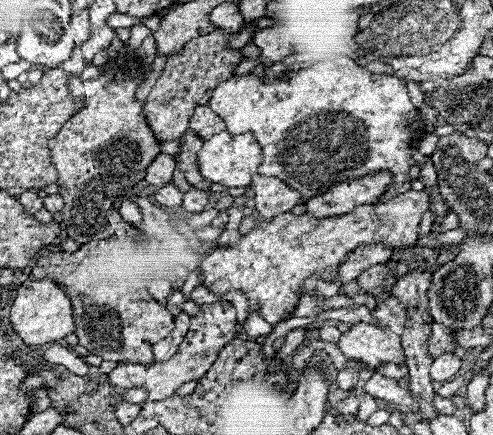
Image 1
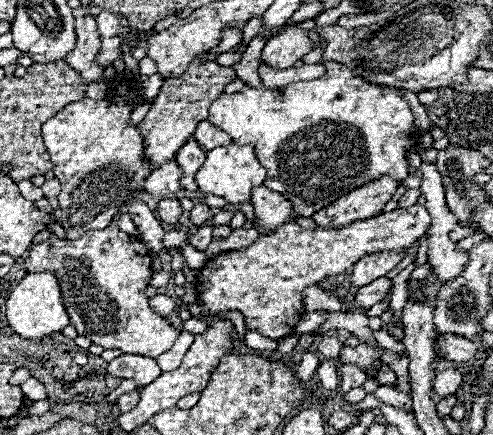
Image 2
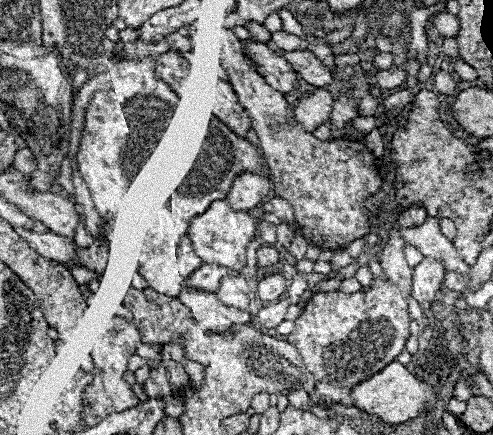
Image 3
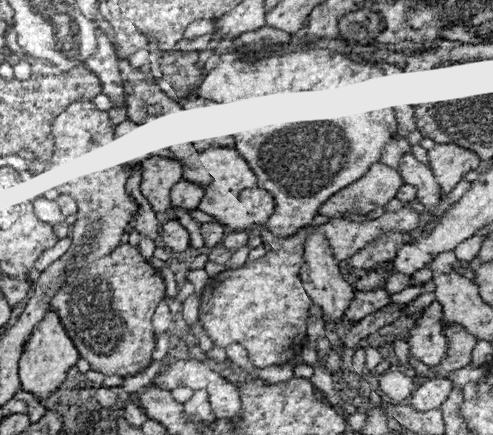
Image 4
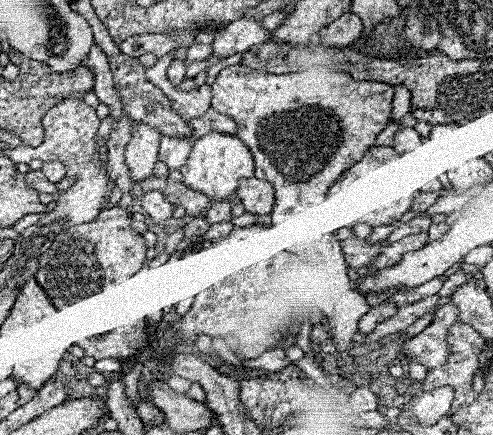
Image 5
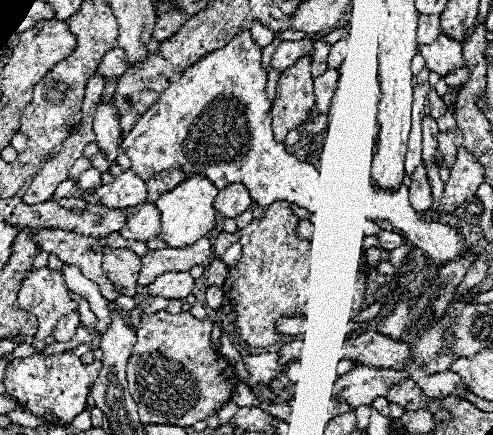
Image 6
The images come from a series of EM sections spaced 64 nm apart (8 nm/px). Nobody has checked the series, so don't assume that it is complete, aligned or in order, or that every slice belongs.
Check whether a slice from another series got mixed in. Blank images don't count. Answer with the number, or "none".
none

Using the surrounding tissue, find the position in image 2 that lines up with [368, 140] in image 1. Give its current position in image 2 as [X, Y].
[370, 153]

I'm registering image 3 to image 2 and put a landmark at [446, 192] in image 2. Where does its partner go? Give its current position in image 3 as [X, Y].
[169, 7]

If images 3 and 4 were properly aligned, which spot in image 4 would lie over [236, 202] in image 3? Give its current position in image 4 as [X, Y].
[250, 191]

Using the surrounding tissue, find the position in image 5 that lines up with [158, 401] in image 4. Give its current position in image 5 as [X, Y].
[152, 387]

